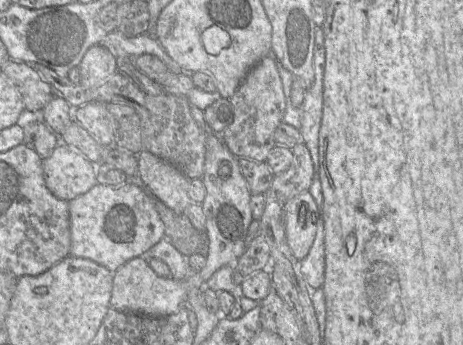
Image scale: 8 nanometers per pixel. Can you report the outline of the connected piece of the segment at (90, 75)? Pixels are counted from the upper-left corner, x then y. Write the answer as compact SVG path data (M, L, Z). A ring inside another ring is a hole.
M102 45L91 46L80 64L80 84L84 88L96 88L104 84L118 71L114 53Z

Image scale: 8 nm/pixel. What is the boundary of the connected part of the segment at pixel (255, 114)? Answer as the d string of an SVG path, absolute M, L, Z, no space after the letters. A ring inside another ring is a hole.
M275 56L263 57L246 74L235 93L230 97L233 120L220 134L227 148L237 157L265 162L276 145L274 131L283 122L286 101L283 84Z

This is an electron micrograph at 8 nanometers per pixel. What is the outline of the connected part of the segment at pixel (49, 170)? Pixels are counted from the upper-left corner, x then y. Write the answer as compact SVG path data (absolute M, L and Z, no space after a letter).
M59 143L52 153L43 159L43 172L46 186L50 192L55 197L67 202L88 192L98 183L96 165L64 143Z

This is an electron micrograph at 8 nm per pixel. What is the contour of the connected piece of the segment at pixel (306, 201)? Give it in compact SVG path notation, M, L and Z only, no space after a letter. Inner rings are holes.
M302 192L285 205L285 228L287 243L298 260L308 254L317 231L319 210L312 195Z

